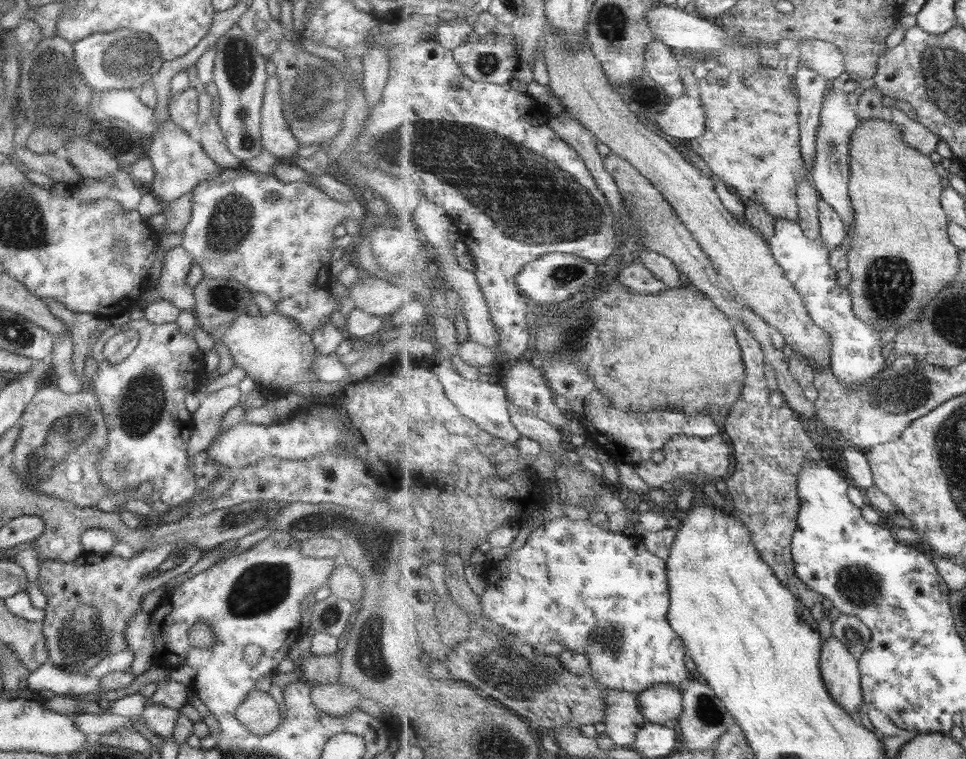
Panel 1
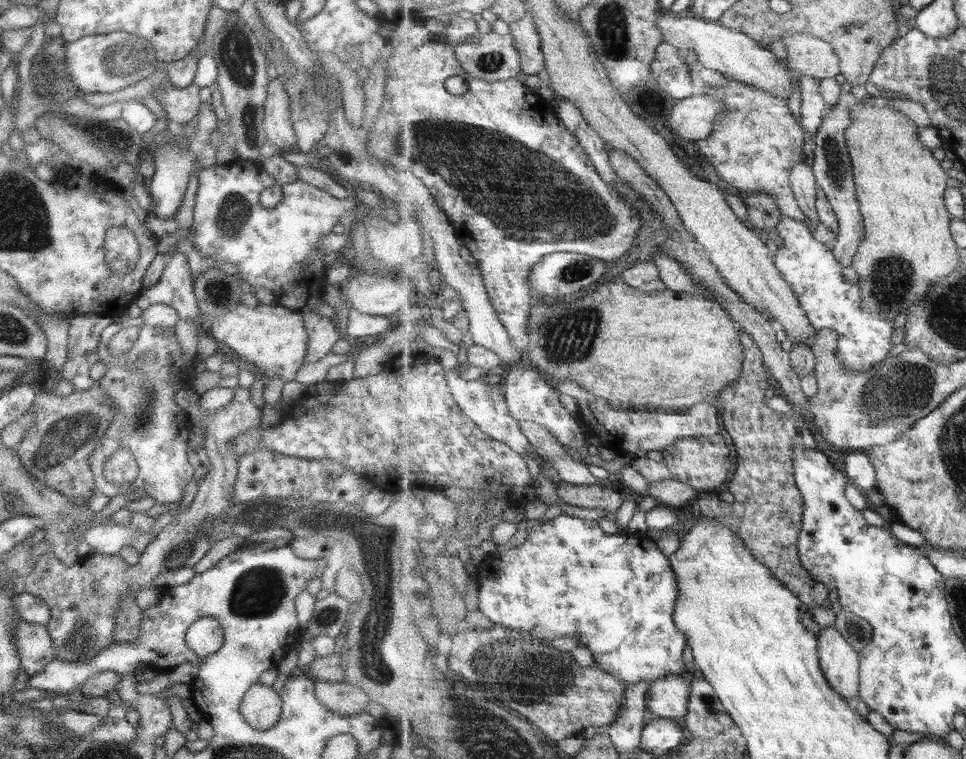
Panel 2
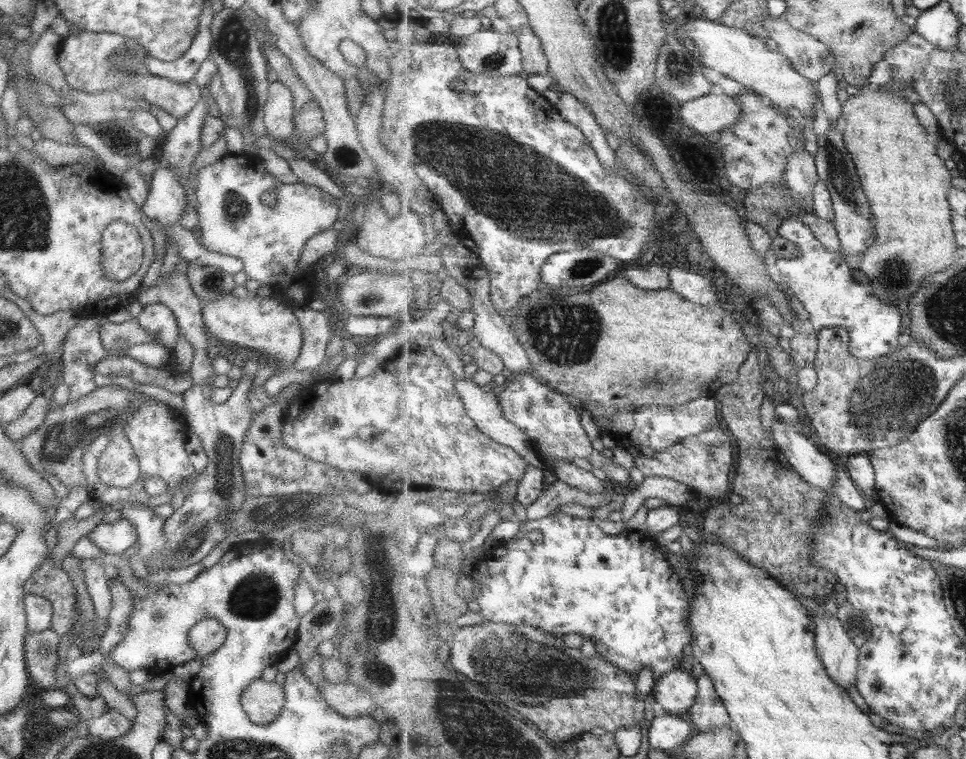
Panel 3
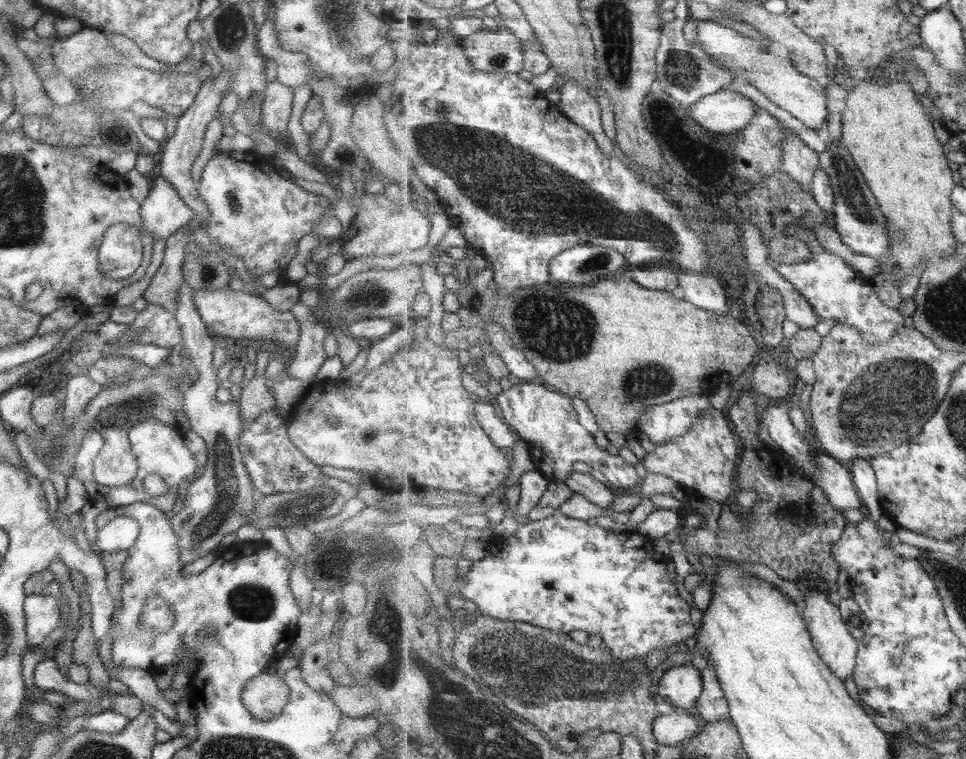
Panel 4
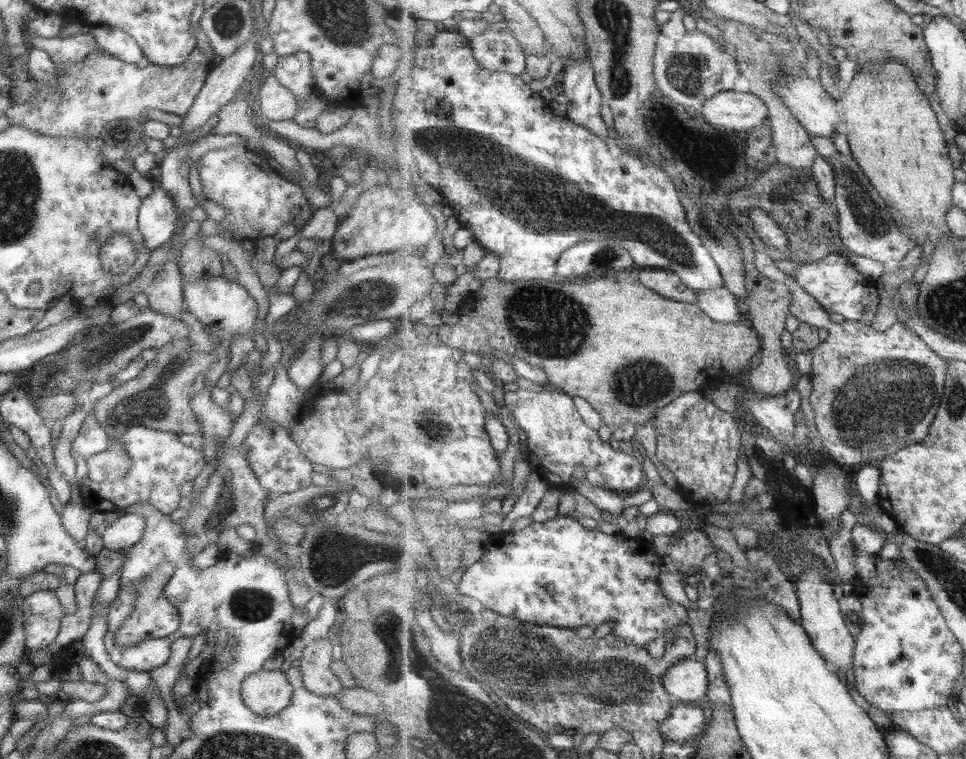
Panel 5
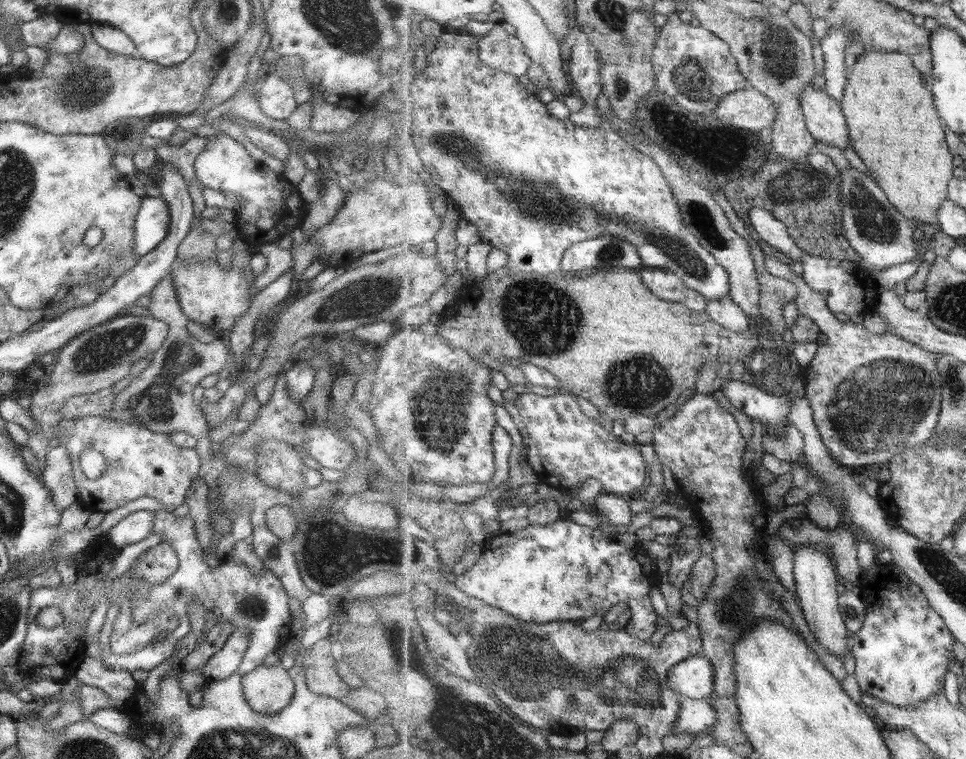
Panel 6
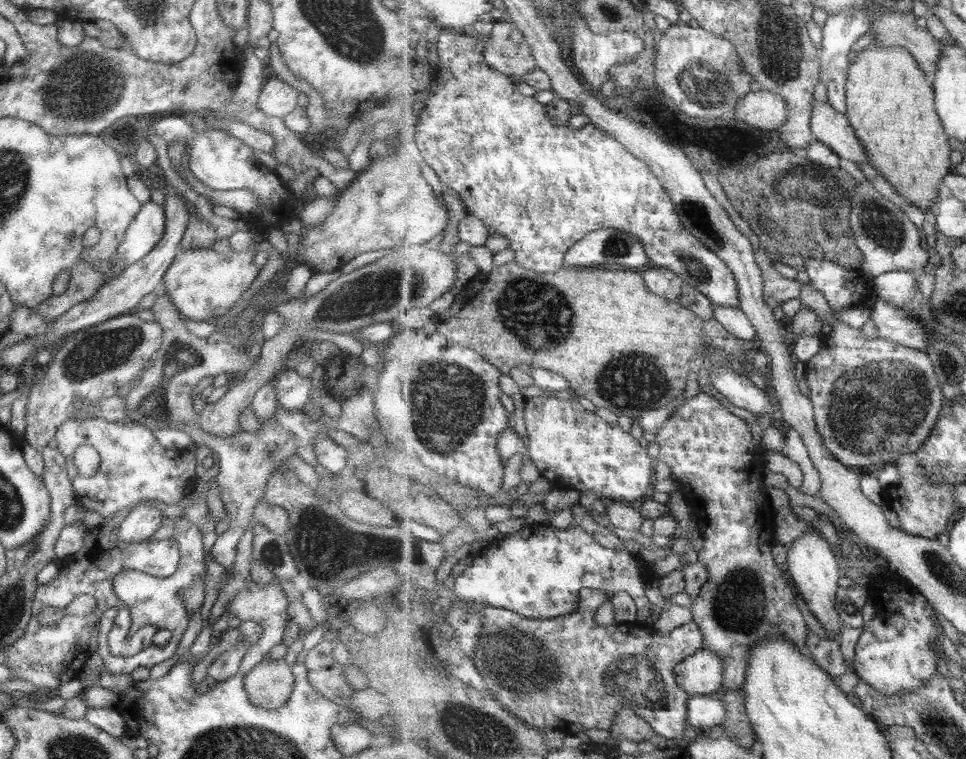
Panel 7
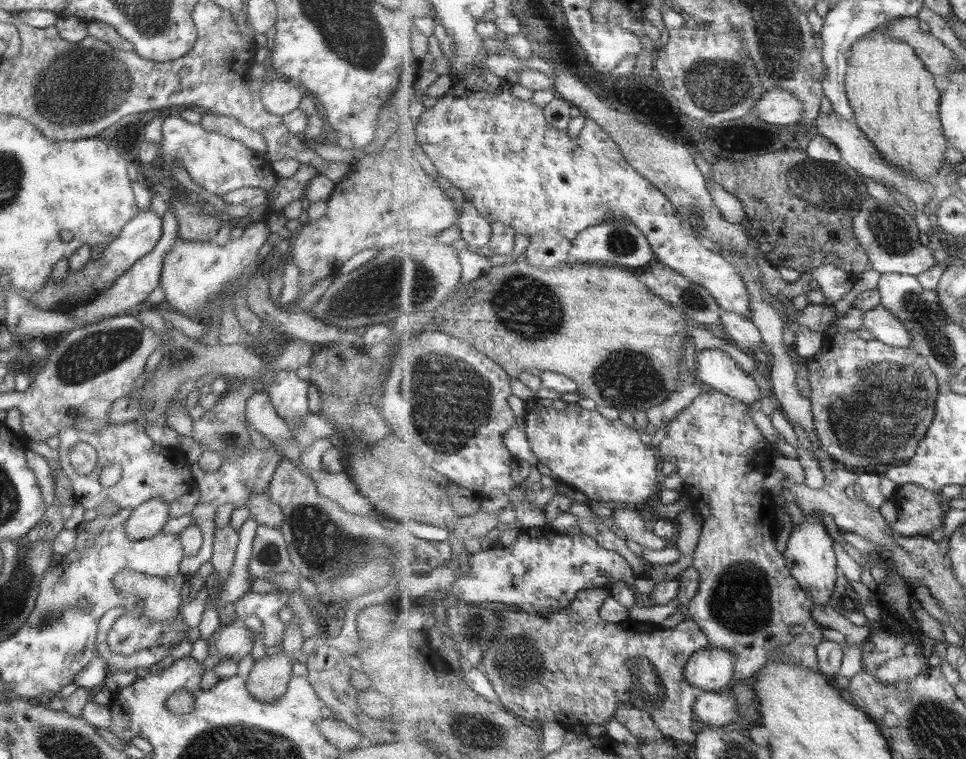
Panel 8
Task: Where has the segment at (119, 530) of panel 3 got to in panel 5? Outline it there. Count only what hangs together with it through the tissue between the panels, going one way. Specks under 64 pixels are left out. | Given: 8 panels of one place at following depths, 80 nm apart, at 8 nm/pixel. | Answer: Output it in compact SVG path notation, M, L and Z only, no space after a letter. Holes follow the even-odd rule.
M124 514L115 518L101 534L103 549L107 551L122 551L141 540L146 527L146 520L139 514Z

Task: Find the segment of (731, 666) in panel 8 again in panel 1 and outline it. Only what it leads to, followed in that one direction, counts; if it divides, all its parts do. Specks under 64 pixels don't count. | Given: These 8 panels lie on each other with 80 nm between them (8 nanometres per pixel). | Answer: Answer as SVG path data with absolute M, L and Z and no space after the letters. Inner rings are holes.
M657 684L640 692L638 703L646 720L653 724L675 724L683 714L682 691L670 684Z

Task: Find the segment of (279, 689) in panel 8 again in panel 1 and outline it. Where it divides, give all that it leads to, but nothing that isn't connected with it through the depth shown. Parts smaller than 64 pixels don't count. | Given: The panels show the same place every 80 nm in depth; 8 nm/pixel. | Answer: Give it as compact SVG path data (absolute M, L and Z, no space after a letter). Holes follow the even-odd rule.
M251 689L238 704L235 718L247 732L255 736L264 736L275 730L280 723L277 703L267 692Z

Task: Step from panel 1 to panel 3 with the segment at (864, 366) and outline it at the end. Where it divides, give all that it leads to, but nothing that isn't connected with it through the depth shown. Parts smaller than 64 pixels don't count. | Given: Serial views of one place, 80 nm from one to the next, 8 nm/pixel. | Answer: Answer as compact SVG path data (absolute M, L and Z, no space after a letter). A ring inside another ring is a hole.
M799 216L789 217L780 228L783 238L795 243L798 255L792 259L780 258L775 262L774 271L797 295L810 314L810 322L818 332L831 327L843 327L850 332L850 352L861 360L873 360L897 350L903 324L902 310L897 305L885 304L869 293L868 285L853 279L853 265L841 253L831 252L808 224Z

